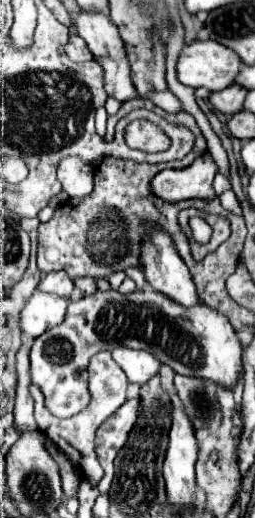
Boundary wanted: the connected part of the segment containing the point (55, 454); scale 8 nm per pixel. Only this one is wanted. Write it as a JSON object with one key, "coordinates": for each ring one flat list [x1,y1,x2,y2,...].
{"coordinates":[[47,441,47,449,51,453,51,457,57,461,59,469,61,469,61,481,63,481,63,491,65,495,73,495,79,487,79,475,77,475,77,469,73,467,73,463,67,461,67,457,63,455,63,451,59,451,51,441]]}

